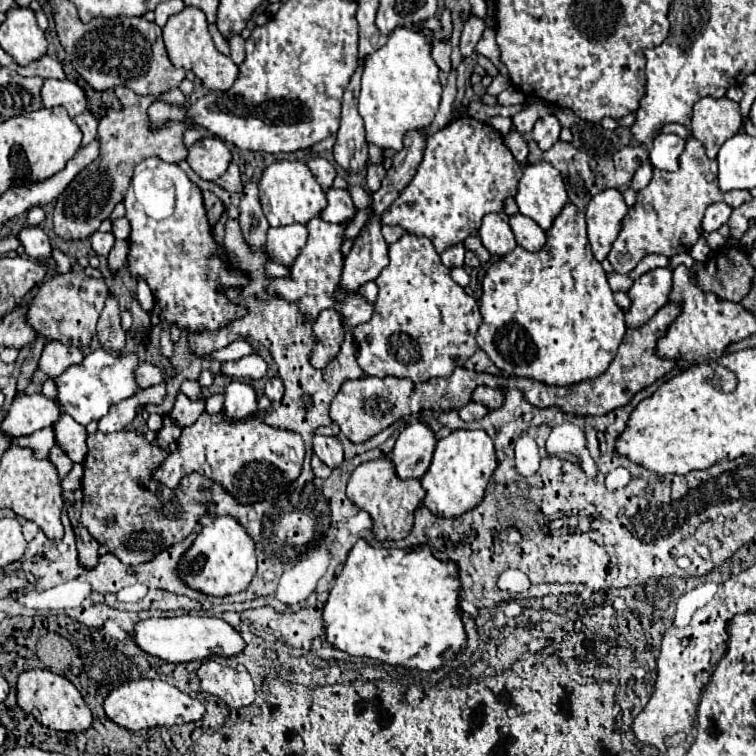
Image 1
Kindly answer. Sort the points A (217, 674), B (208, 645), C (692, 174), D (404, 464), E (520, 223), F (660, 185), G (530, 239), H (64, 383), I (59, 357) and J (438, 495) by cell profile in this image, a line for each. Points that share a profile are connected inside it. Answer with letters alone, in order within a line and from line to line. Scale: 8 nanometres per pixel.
A
B
C F
D
E G
H
I
J

